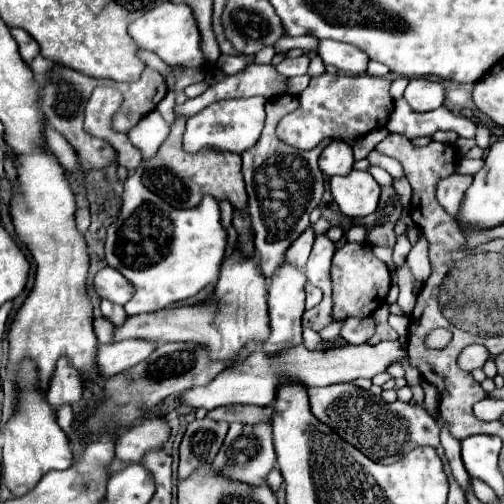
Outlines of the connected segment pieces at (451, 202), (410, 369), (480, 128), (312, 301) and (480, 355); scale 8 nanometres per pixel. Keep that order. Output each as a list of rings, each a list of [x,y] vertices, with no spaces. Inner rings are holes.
[[[450,174],[446,178],[442,178],[436,184],[436,196],[438,202],[444,206],[444,210],[448,210],[448,214],[452,218],[456,218],[456,210],[460,206],[460,198],[464,198],[464,190],[472,184],[472,176],[470,174]]]
[[[405,357],[401,363],[404,367],[404,372],[406,372],[406,380],[408,380],[408,386],[412,386],[412,384],[420,384],[420,382],[422,382],[422,376],[420,376],[418,368],[414,368],[414,366],[410,365],[408,357]]]
[[[477,123],[475,140],[477,146],[482,149],[488,149],[490,147],[491,132],[485,125]]]
[[[308,284],[308,286],[306,286],[306,308],[308,308],[308,310],[314,308],[320,300],[322,300],[322,290],[316,288],[316,286],[312,286],[312,284]]]
[[[472,344],[472,346],[466,346],[460,356],[458,356],[458,366],[462,370],[474,370],[474,368],[482,368],[484,362],[490,358],[490,352],[486,346],[482,344]]]

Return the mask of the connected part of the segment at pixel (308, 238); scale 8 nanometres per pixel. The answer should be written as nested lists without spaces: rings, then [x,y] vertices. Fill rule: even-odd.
[[[312,224],[302,232],[302,236],[298,236],[290,248],[286,250],[286,258],[290,262],[294,262],[296,266],[304,268],[306,266],[306,260],[308,260],[308,254],[310,254],[310,248],[312,248],[312,242],[314,242],[314,230],[312,230]]]

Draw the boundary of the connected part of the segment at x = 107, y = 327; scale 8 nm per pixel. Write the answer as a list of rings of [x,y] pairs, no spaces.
[[[104,316],[94,320],[94,334],[96,334],[100,344],[110,344],[112,342],[112,326],[114,324],[108,318],[104,318]]]

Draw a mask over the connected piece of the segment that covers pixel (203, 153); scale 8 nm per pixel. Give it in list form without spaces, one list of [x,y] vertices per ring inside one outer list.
[[[176,118],[170,126],[168,138],[162,142],[158,152],[142,162],[142,182],[158,194],[162,200],[166,200],[170,206],[190,208],[198,206],[204,194],[212,194],[218,200],[230,200],[234,208],[246,210],[246,190],[244,190],[244,178],[242,178],[242,158],[238,154],[228,154],[222,150],[204,148],[196,154],[188,154],[182,148],[182,136],[184,136],[186,118]]]

